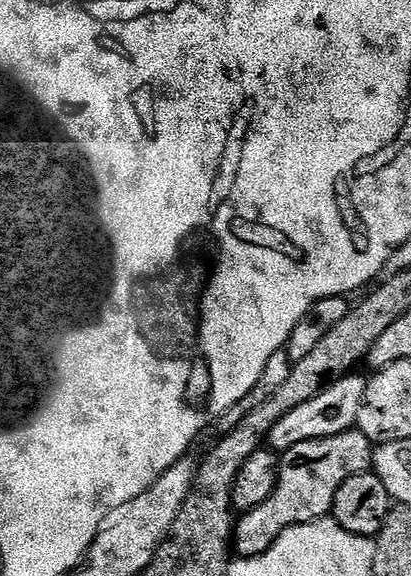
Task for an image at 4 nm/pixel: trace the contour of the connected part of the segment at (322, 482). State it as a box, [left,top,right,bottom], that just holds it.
[233,429,375,559]

